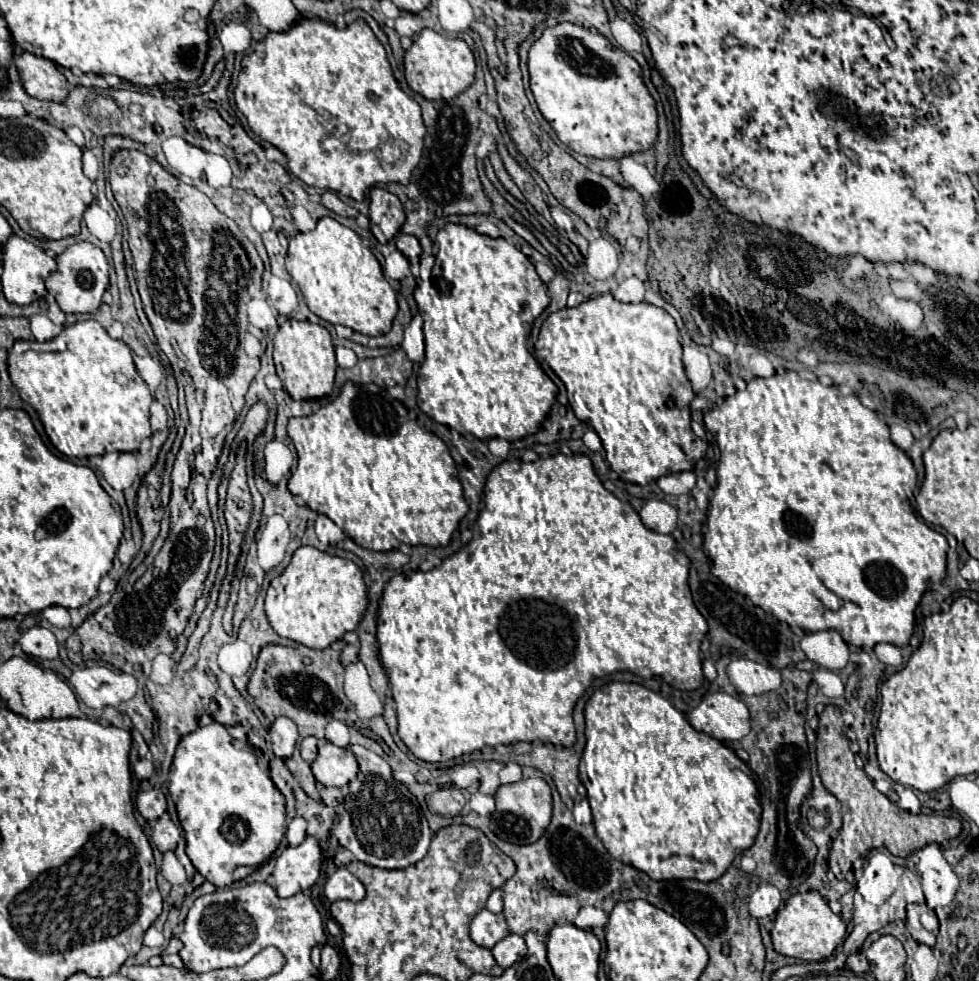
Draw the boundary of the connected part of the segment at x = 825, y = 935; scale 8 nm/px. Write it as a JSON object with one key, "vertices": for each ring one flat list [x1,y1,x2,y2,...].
{"vertices":[[817,891,793,893,785,907,777,911,775,925,771,929,773,947,777,953,787,957,797,957,801,961,821,961,827,959,839,943,845,939,845,923,839,915,835,915,827,901]]}

